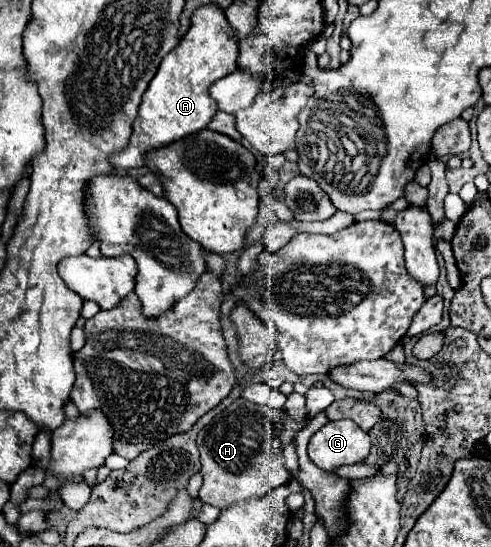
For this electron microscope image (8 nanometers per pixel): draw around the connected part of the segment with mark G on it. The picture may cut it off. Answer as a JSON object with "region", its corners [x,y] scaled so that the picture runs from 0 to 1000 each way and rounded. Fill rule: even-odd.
{"region":[[[692,766],[668,770],[627,810],[631,843],[660,857],[680,861],[697,850],[721,850],[749,835],[754,799],[721,770]]]}

